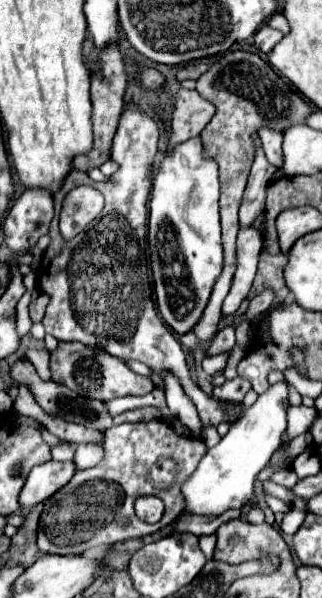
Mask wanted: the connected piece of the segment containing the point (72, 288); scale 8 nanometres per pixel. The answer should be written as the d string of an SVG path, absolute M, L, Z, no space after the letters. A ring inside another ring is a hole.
M128 105L120 117L112 143L112 157L118 163L118 171L106 183L90 183L90 187L104 195L104 209L100 215L76 237L64 239L58 231L60 209L56 209L56 217L50 225L52 241L36 271L38 289L50 295L42 323L46 333L54 335L58 341L80 341L104 349L122 361L142 361L158 375L174 373L180 379L184 393L196 405L202 425L218 427L220 423L234 423L242 417L242 407L240 403L206 395L190 379L186 355L170 327L158 315L150 289L146 219L158 137L158 125L136 105Z

